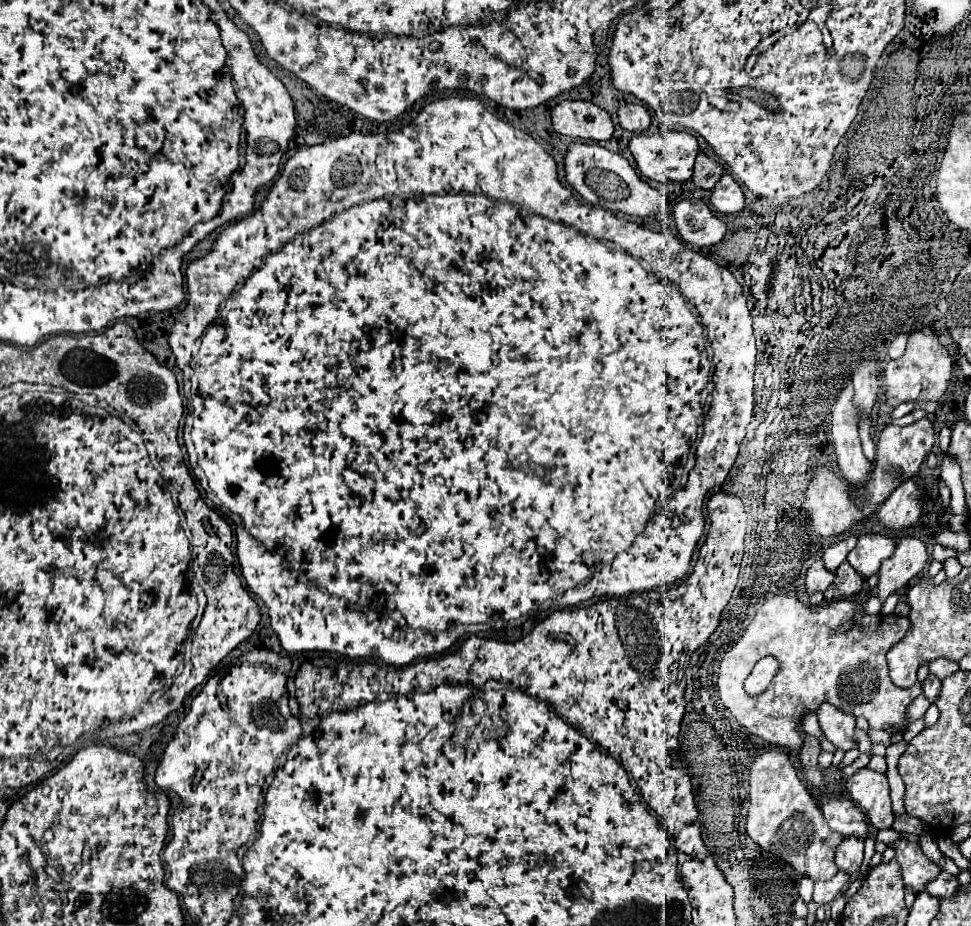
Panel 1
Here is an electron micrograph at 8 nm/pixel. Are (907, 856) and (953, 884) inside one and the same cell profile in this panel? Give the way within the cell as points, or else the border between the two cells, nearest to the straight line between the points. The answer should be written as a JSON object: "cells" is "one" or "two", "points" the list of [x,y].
{"cells":"two","points":[[924,892],[926,884],[928,882],[931,882],[943,870]]}

